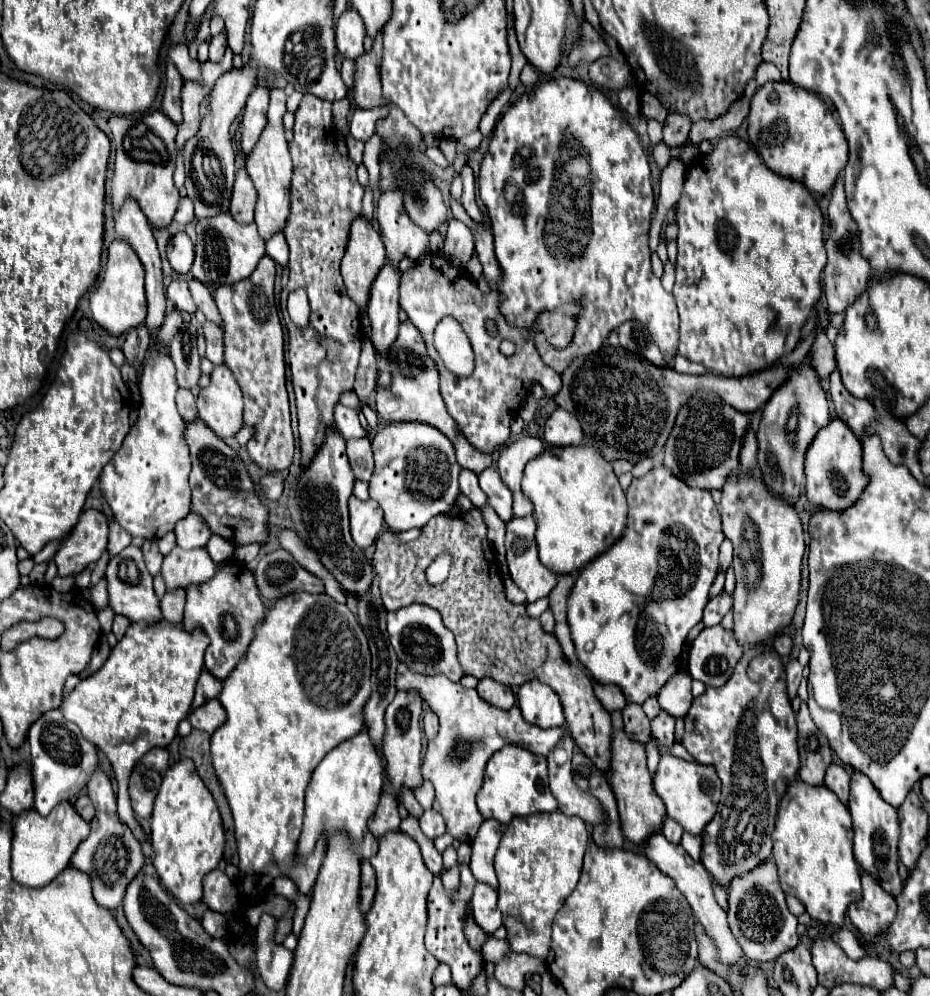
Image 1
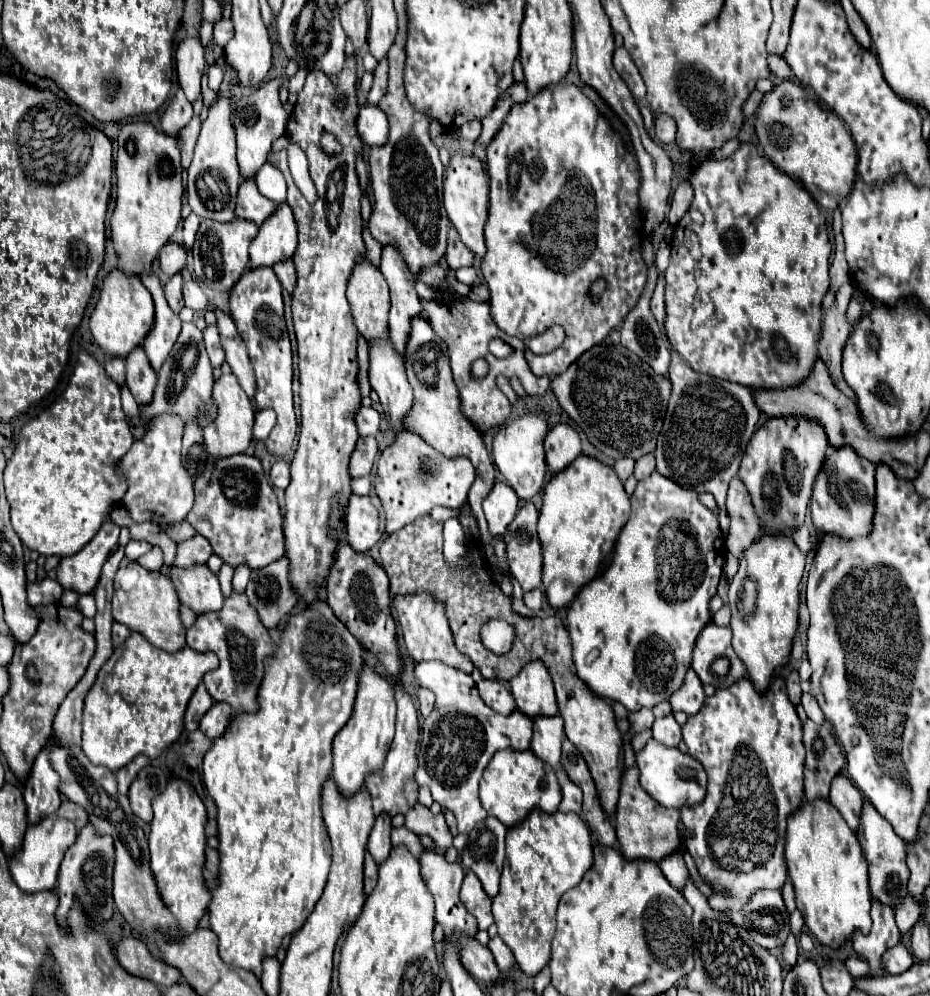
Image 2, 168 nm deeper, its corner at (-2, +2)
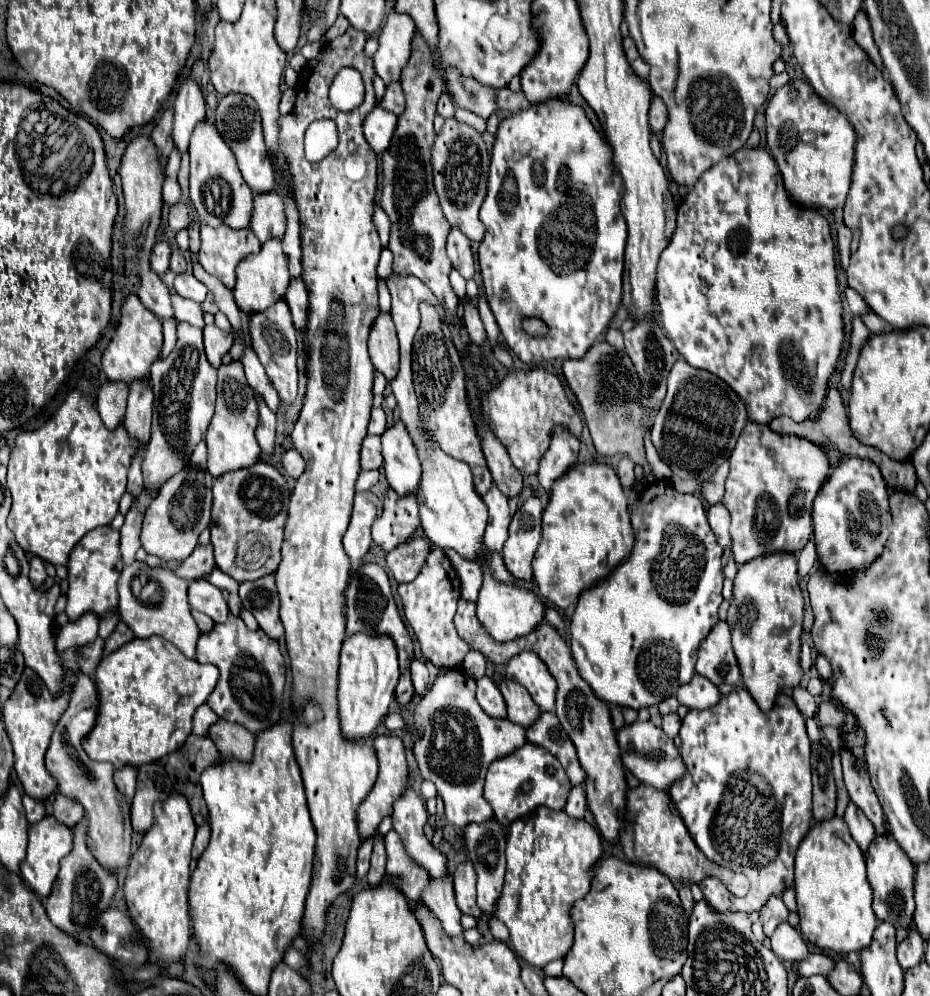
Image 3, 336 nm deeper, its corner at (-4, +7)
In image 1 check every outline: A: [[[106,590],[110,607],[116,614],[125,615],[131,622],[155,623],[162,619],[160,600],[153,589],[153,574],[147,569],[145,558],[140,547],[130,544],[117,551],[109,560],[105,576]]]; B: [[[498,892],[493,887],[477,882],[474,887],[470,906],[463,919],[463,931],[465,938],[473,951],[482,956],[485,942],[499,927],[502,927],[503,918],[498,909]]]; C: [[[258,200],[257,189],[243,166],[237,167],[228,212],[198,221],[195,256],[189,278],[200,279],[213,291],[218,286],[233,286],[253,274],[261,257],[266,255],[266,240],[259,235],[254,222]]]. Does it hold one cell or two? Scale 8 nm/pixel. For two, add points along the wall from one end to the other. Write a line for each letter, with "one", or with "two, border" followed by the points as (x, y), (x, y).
A: one
B: two, border (469, 908), (476, 923), (490, 936)
C: two, border (229, 211), (238, 222), (253, 222)

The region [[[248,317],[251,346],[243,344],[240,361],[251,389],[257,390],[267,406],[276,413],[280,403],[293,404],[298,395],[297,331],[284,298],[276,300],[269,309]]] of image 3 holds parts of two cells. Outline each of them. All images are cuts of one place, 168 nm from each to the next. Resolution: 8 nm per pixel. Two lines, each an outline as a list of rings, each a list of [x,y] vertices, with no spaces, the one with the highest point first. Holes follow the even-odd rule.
[[[284,298],[276,300],[272,307],[265,311],[249,315],[249,334],[252,350],[265,369],[270,385],[279,395],[280,403],[293,404],[298,395],[298,367],[296,328],[291,311]]]
[[[243,344],[243,354],[241,356],[241,363],[243,363],[247,383],[251,385],[251,389],[257,390],[263,396],[263,400],[272,412],[276,413],[280,406],[280,399],[277,391],[274,391],[273,385],[270,385],[267,379],[265,369],[259,358],[252,350],[249,344]]]

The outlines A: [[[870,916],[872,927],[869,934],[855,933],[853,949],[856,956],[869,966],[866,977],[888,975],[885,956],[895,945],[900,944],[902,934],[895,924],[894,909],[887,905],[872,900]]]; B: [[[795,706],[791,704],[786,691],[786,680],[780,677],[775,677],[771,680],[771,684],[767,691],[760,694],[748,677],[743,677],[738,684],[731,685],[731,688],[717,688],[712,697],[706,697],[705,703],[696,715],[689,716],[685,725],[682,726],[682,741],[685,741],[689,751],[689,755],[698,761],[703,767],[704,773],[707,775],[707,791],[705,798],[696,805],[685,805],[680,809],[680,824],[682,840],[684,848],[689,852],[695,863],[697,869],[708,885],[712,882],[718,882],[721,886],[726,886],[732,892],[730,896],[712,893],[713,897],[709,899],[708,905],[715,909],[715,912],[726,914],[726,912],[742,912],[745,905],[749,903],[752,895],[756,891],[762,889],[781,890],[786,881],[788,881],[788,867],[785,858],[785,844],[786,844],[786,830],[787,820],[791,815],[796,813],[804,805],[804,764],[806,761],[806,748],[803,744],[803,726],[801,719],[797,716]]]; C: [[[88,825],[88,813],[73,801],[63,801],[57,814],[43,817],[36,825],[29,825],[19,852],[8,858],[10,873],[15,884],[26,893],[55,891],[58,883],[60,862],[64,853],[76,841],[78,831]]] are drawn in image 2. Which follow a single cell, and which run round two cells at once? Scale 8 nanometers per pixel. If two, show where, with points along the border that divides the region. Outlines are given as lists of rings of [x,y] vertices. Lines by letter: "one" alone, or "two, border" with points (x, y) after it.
A: one
B: one
C: two, border (56, 815), (68, 819), (77, 831)

